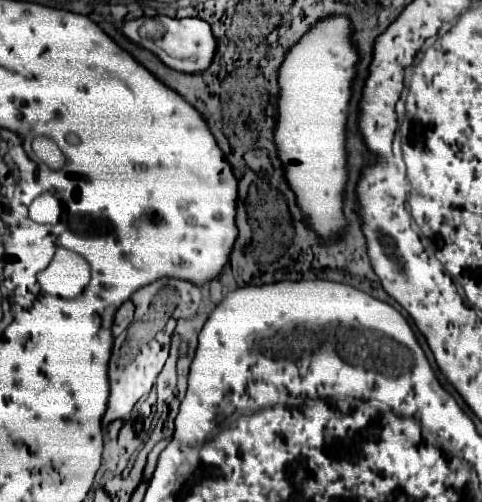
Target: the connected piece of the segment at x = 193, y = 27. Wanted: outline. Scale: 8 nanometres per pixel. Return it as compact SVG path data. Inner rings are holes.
M155 16L155 18L137 18L133 22L123 22L119 26L127 38L137 42L139 46L151 50L155 56L161 58L169 68L195 74L203 72L211 66L213 56L217 52L217 40L213 38L213 30L207 22L199 18L169 18L169 16Z

